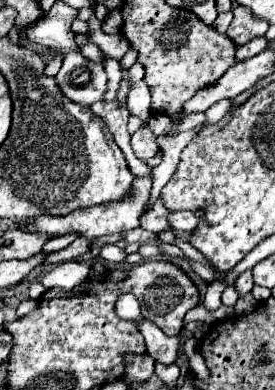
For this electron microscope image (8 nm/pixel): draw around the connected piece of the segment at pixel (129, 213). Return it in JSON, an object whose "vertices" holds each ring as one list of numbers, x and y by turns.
{"vertices":[[136,176,133,182,133,196,125,198,121,202,111,202,103,206,93,206,93,208,79,208,77,212,69,216,37,216,37,220,29,220,21,230,25,232,45,232,45,236,55,238,55,236,65,236,65,234,75,234,77,238,97,238,105,234,117,234,129,228,137,228,139,220,143,216,145,202,149,200,149,190,152,188,151,176]]}

